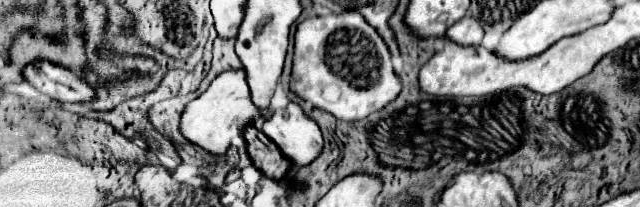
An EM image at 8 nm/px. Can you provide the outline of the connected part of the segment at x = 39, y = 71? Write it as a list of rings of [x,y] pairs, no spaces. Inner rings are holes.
[[[39,60],[29,64],[23,70],[23,76],[29,84],[33,84],[39,92],[47,94],[49,98],[61,104],[77,104],[89,102],[93,98],[93,90],[87,86],[85,80],[71,74],[69,70],[51,64],[47,60]]]

